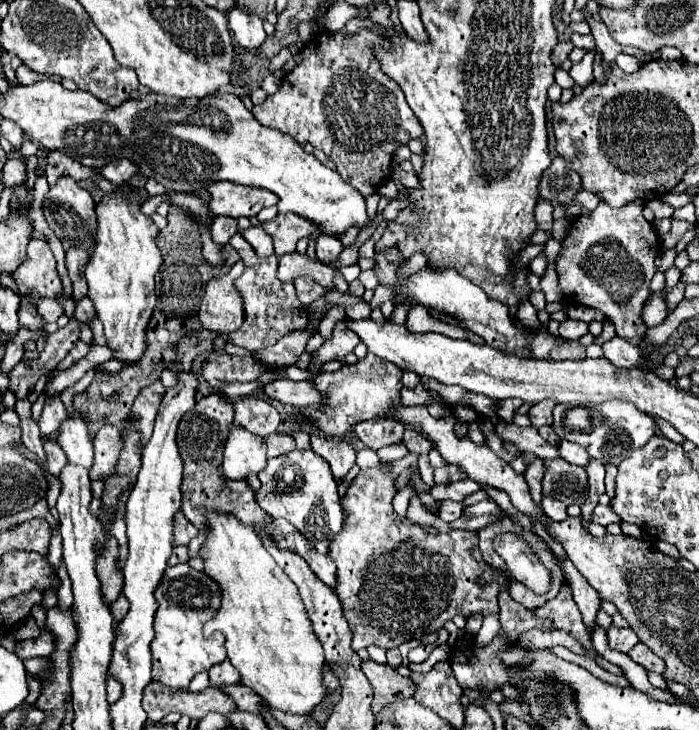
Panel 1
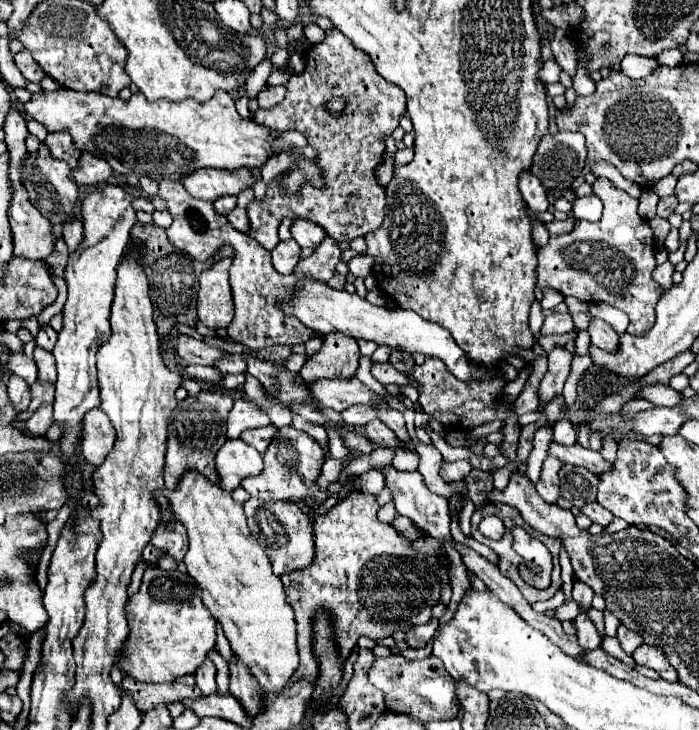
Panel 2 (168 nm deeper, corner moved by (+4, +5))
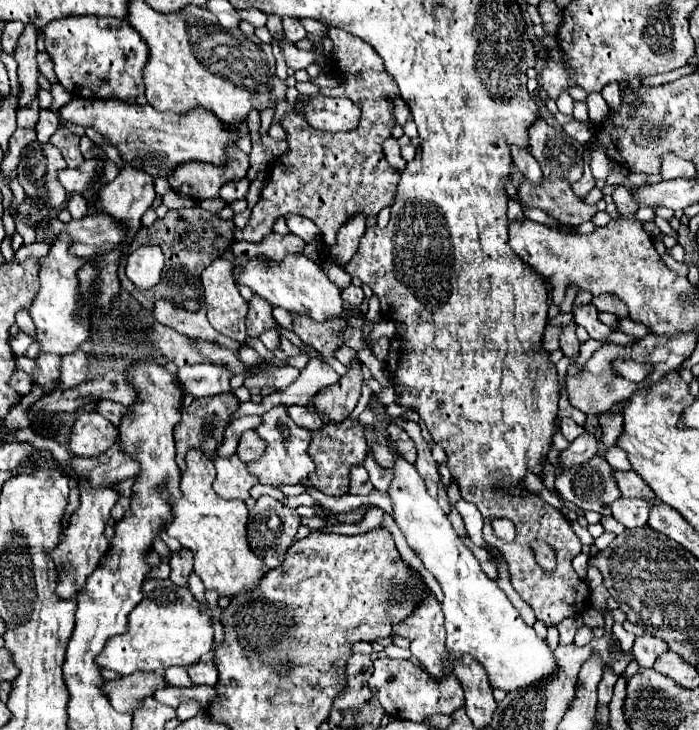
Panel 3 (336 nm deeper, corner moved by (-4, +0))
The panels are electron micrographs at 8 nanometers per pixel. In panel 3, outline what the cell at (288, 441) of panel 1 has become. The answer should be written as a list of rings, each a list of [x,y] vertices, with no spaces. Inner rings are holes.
[[[246,430],[242,436],[240,436],[240,442],[238,442],[238,458],[242,462],[250,462],[254,458],[260,458],[262,456],[262,442],[258,440],[258,434],[254,434],[254,430]]]

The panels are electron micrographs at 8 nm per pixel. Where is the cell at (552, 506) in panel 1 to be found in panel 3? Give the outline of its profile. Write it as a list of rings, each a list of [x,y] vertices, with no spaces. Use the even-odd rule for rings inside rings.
[[[584,432],[582,436],[578,436],[570,448],[566,448],[560,454],[560,466],[576,466],[576,464],[584,464],[588,462],[590,456],[594,456],[598,452],[598,440],[594,434]]]

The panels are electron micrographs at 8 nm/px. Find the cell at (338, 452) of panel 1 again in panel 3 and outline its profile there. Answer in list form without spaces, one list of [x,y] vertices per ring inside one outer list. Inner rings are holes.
[[[288,406],[288,414],[290,418],[302,426],[302,428],[308,428],[308,430],[318,430],[318,426],[322,426],[322,418],[316,414],[316,412],[310,412],[306,410],[304,406]]]

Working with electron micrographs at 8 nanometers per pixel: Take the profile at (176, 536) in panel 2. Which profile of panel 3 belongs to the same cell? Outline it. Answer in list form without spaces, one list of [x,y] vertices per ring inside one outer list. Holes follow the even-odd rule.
[[[182,550],[180,554],[172,554],[170,566],[172,566],[170,580],[172,580],[176,586],[184,586],[184,588],[188,588],[188,576],[194,572],[190,552],[188,552],[188,550]]]

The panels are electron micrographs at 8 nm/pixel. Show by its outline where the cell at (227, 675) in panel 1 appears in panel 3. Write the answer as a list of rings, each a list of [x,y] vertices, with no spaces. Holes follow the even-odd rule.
[[[198,660],[194,666],[188,666],[188,676],[192,682],[206,686],[216,686],[218,682],[218,672],[214,670],[214,662],[210,660]]]

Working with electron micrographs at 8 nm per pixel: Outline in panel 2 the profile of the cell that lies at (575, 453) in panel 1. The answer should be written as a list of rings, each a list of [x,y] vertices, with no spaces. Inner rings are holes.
[[[562,419],[554,425],[554,441],[560,445],[576,445],[576,429],[570,419]]]

